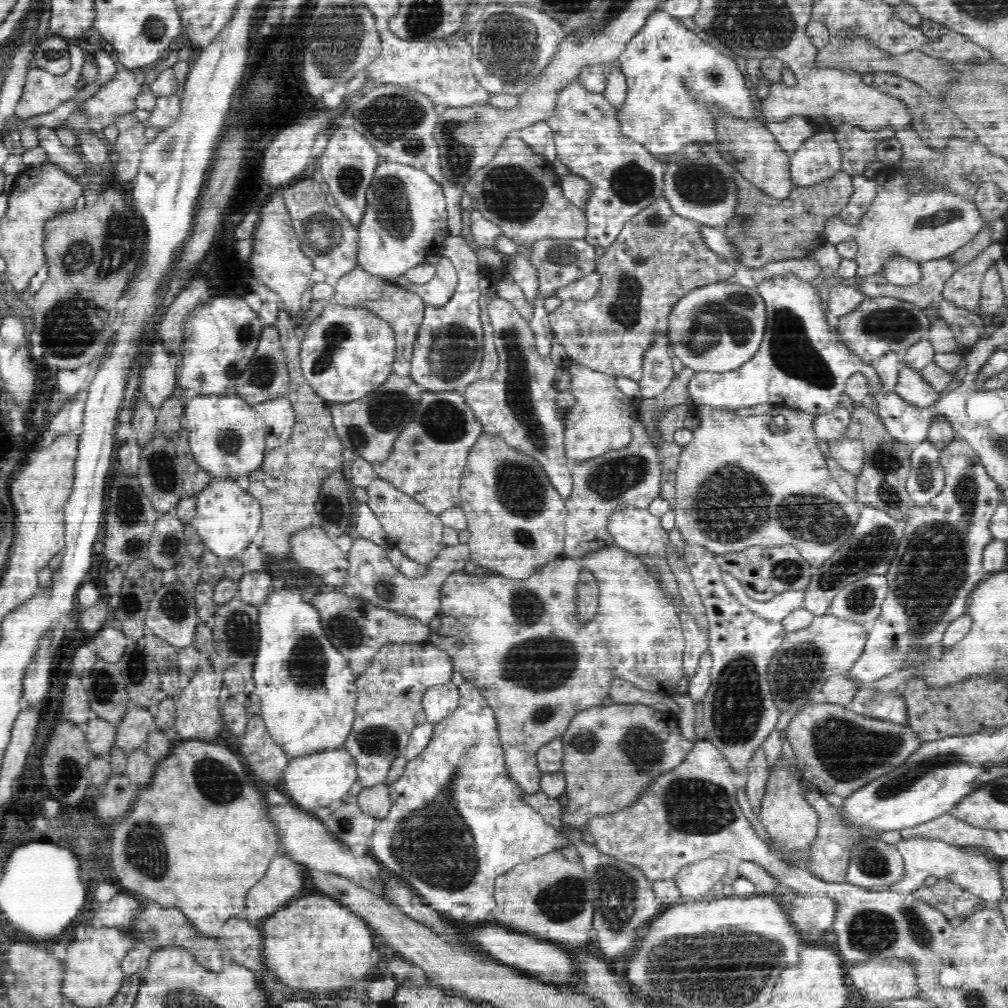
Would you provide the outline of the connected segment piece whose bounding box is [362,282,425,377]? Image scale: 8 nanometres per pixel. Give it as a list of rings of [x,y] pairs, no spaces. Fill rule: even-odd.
[[[387,282],[386,288],[378,300],[374,300],[374,302],[368,300],[368,302],[362,303],[364,303],[364,308],[371,309],[372,312],[378,314],[391,325],[396,339],[393,373],[401,377],[409,377],[414,341],[425,311],[425,302],[422,297],[396,285],[394,282]]]

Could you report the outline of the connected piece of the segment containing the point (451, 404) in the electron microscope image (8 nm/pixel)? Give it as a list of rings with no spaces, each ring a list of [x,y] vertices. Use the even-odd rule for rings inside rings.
[[[423,391],[412,420],[397,434],[388,457],[373,464],[374,473],[438,518],[444,510],[461,504],[460,480],[467,466],[468,452],[481,434],[482,423],[462,391]]]

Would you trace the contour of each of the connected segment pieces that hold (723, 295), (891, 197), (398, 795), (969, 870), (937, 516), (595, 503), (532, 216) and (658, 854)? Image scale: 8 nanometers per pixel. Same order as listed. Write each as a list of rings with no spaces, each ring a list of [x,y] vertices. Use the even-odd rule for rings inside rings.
[[[717,282],[695,288],[672,307],[668,328],[669,352],[696,372],[728,372],[748,362],[759,350],[767,327],[767,309],[757,287]]]
[[[903,174],[888,177],[878,190],[874,202],[863,214],[858,226],[844,223],[839,214],[830,216],[826,222],[826,242],[836,245],[843,240],[854,239],[858,245],[855,256],[859,278],[873,278],[885,267],[888,260],[901,256],[917,263],[928,263],[934,259],[944,258],[958,248],[968,244],[980,230],[987,228],[994,242],[999,241],[1005,230],[1004,218],[986,221],[971,197],[944,189],[936,182],[929,189],[914,191],[907,188],[909,178]],[[936,188],[936,192],[928,192]]]
[[[465,682],[459,686],[459,700],[456,710],[446,716],[444,720],[435,723],[432,740],[429,742],[428,747],[414,760],[408,761],[400,778],[389,783],[388,788],[392,801],[391,809],[389,813],[379,821],[379,826],[374,829],[371,838],[374,838],[376,842],[370,840],[367,842],[367,846],[369,850],[372,851],[372,854],[378,856],[378,860],[386,866],[388,873],[396,872],[396,874],[400,874],[402,881],[412,887],[412,890],[420,895],[426,904],[429,904],[434,910],[440,911],[441,914],[444,914],[447,918],[452,918],[452,920],[456,918],[456,920],[462,920],[462,922],[466,922],[466,924],[495,923],[493,918],[493,908],[496,904],[494,896],[495,880],[519,864],[527,863],[529,860],[538,858],[538,856],[560,849],[561,840],[556,838],[556,828],[546,823],[544,819],[542,819],[542,815],[532,809],[532,806],[528,805],[528,803],[522,799],[523,792],[521,792],[520,787],[517,786],[516,782],[513,782],[510,775],[508,775],[501,740],[499,739],[499,732],[497,731],[495,712],[491,709],[484,695],[476,686],[473,686],[472,682]]]
[[[920,837],[902,839],[895,845],[904,861],[904,873],[900,881],[889,886],[889,890],[911,893],[924,886],[924,880],[928,876],[935,876],[937,879],[950,877],[952,881],[983,897],[989,905],[999,902],[1004,897],[999,874],[1001,858],[996,858],[994,854],[990,854],[990,856],[967,854],[961,850],[962,847],[950,845],[938,839]]]
[[[956,438],[940,451],[941,468],[945,470],[945,486],[926,507],[909,509],[904,536],[885,577],[888,594],[881,605],[880,617],[873,621],[864,652],[845,674],[858,686],[875,681],[902,668],[910,652],[928,648],[943,639],[947,626],[960,616],[967,615],[972,591],[988,574],[983,569],[983,550],[994,540],[990,533],[991,518],[1003,500],[999,485],[988,475],[975,450]]]
[[[639,418],[631,429],[632,442],[628,446],[612,449],[602,456],[589,457],[588,460],[570,462],[573,490],[569,500],[565,501],[565,556],[582,559],[592,552],[616,547],[616,540],[608,525],[610,516],[627,507],[646,511],[652,500],[661,496],[661,456],[650,442],[648,431]]]
[[[512,131],[494,158],[469,177],[464,192],[467,205],[479,209],[521,250],[532,250],[540,239],[584,239],[587,234],[586,212],[563,195],[553,165],[546,157],[534,153],[520,139],[518,131]]]
[[[696,740],[687,758],[674,770],[656,778],[636,804],[614,816],[590,820],[595,847],[636,865],[650,882],[674,879],[682,867],[716,853],[758,863],[766,871],[778,868],[776,855],[756,834],[737,803],[733,775],[729,762],[710,740]]]

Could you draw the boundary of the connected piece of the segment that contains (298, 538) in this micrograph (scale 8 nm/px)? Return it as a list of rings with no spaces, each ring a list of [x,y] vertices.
[[[318,521],[306,530],[290,536],[292,564],[317,574],[334,586],[347,585],[349,562],[335,544],[335,538],[319,528]]]

